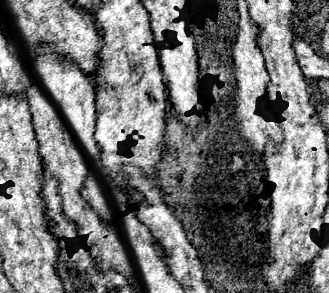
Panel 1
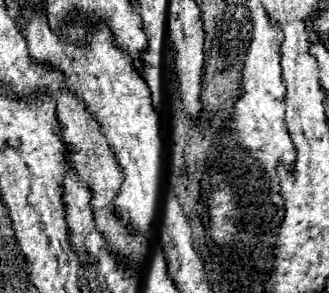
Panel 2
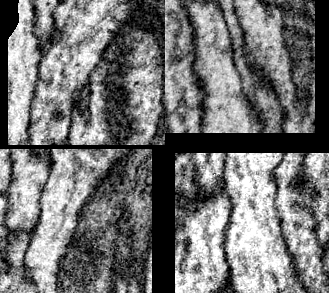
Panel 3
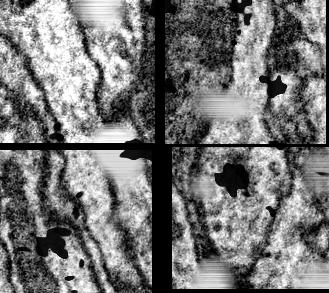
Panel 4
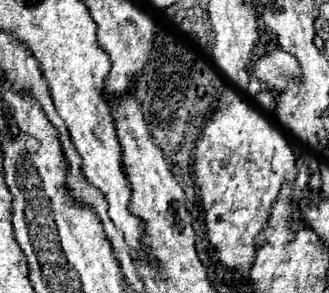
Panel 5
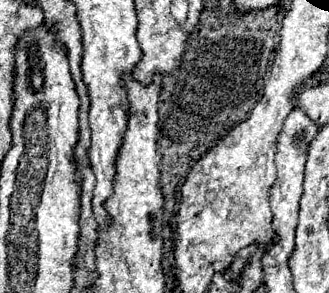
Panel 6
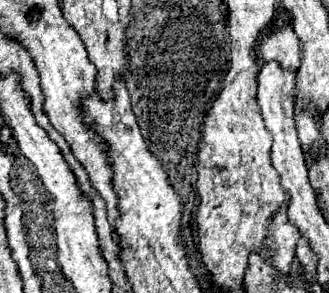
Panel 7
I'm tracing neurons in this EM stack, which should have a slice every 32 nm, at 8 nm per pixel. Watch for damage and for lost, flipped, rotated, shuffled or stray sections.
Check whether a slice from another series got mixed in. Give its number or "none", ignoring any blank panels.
none

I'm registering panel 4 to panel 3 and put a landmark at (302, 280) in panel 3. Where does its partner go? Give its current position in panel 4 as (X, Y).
(14, 57)

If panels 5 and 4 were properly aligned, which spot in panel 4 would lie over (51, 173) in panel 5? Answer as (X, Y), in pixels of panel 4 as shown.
(35, 175)

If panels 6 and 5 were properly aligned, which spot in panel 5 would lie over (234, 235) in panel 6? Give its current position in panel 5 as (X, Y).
(260, 191)

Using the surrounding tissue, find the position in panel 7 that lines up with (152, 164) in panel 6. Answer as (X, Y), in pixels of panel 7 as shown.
(158, 170)

